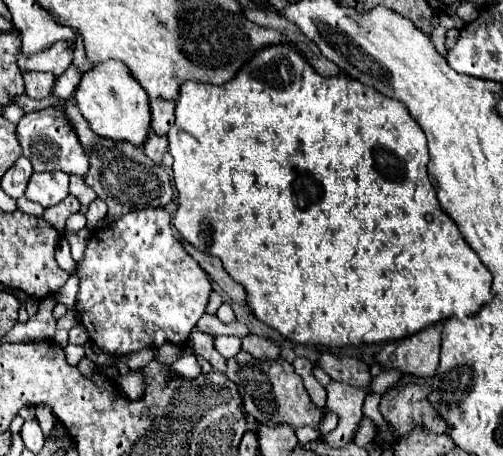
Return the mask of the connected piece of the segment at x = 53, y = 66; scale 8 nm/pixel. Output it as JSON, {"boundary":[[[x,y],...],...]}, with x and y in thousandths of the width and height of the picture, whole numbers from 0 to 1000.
{"boundary":[[[123,88],[111,92],[103,105],[68,123],[48,123],[44,114],[36,114],[36,145],[44,154],[76,154],[119,167],[143,140],[143,123],[147,123],[147,96]]]}

